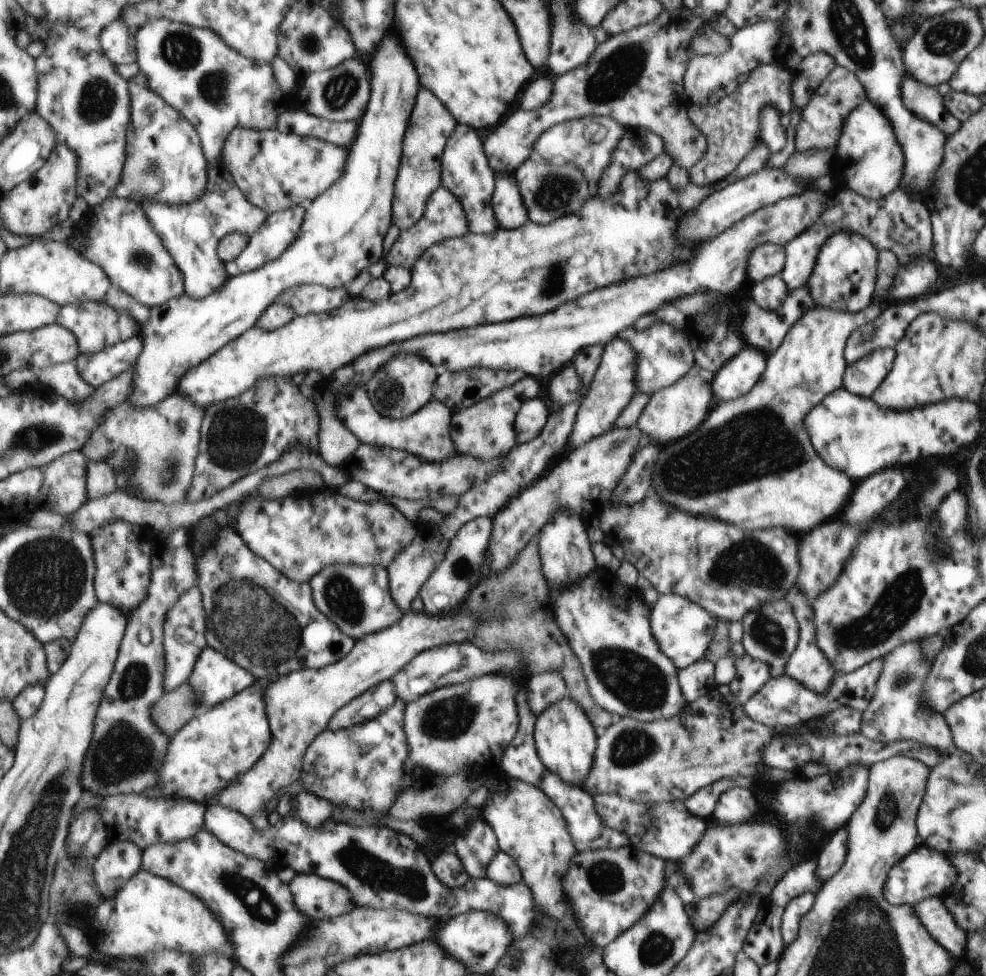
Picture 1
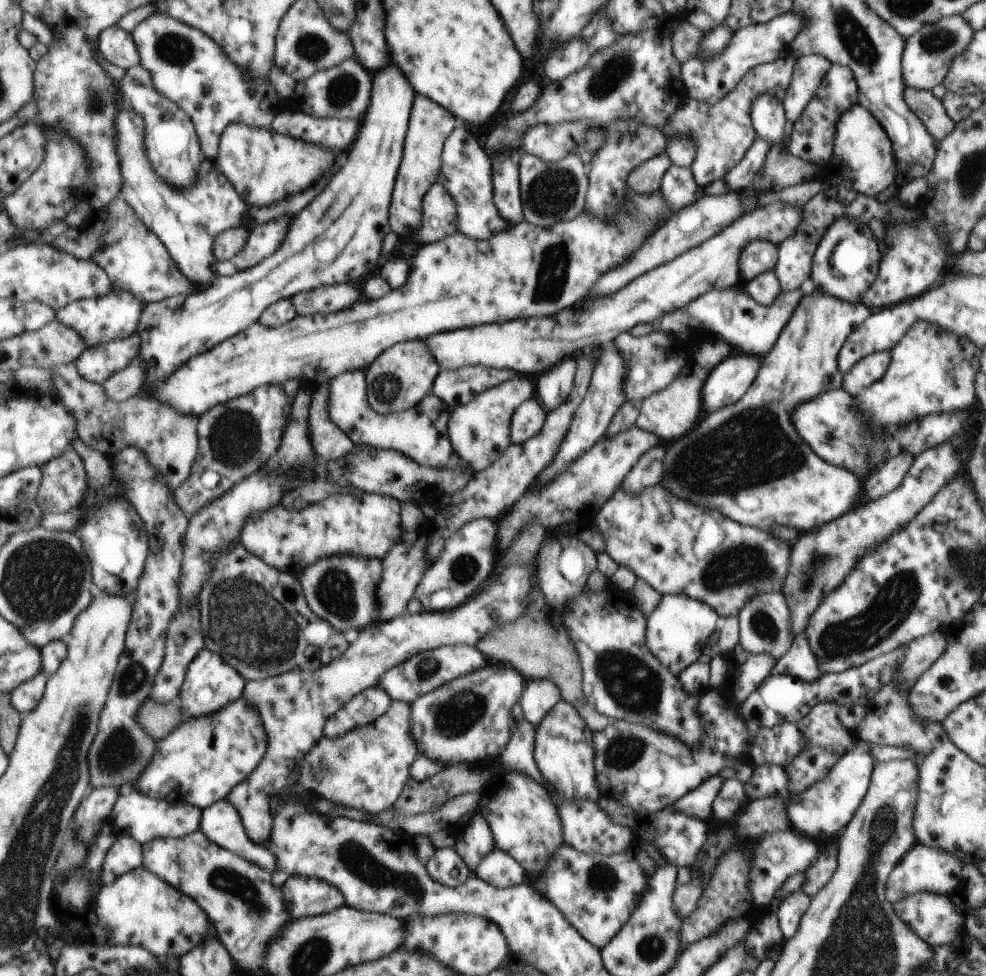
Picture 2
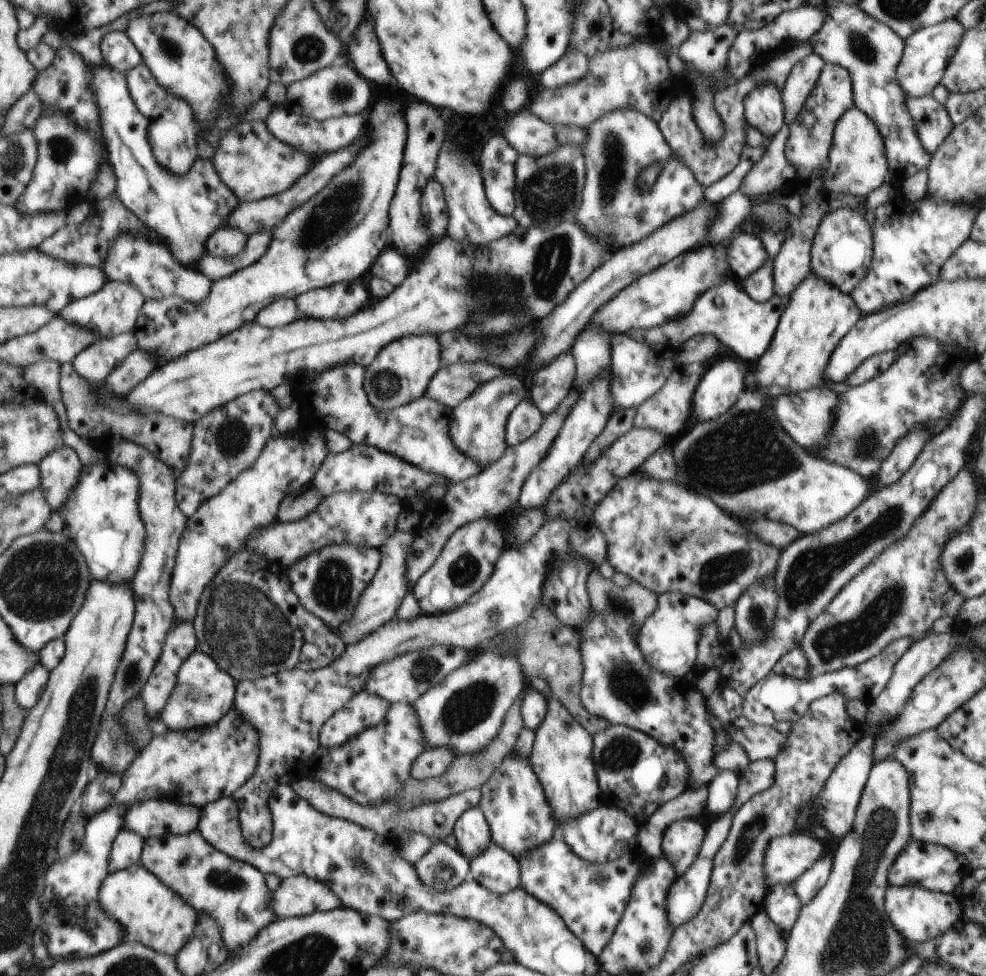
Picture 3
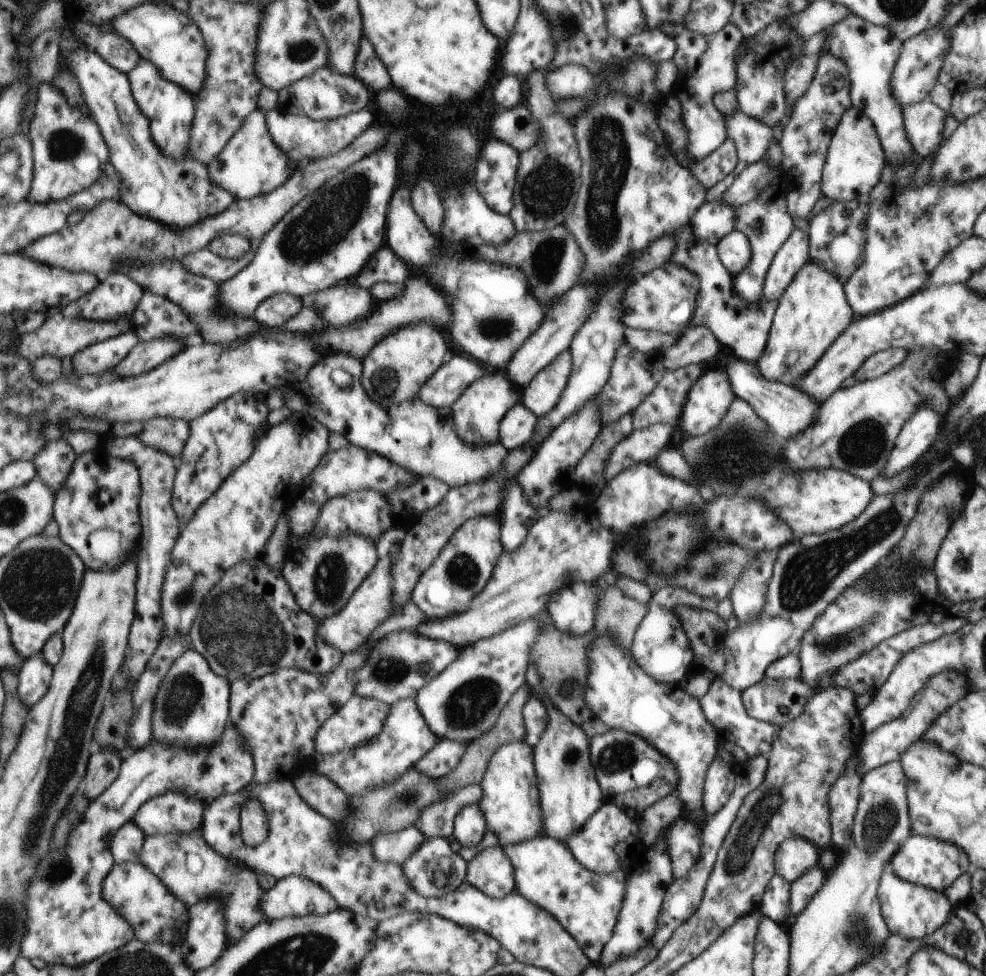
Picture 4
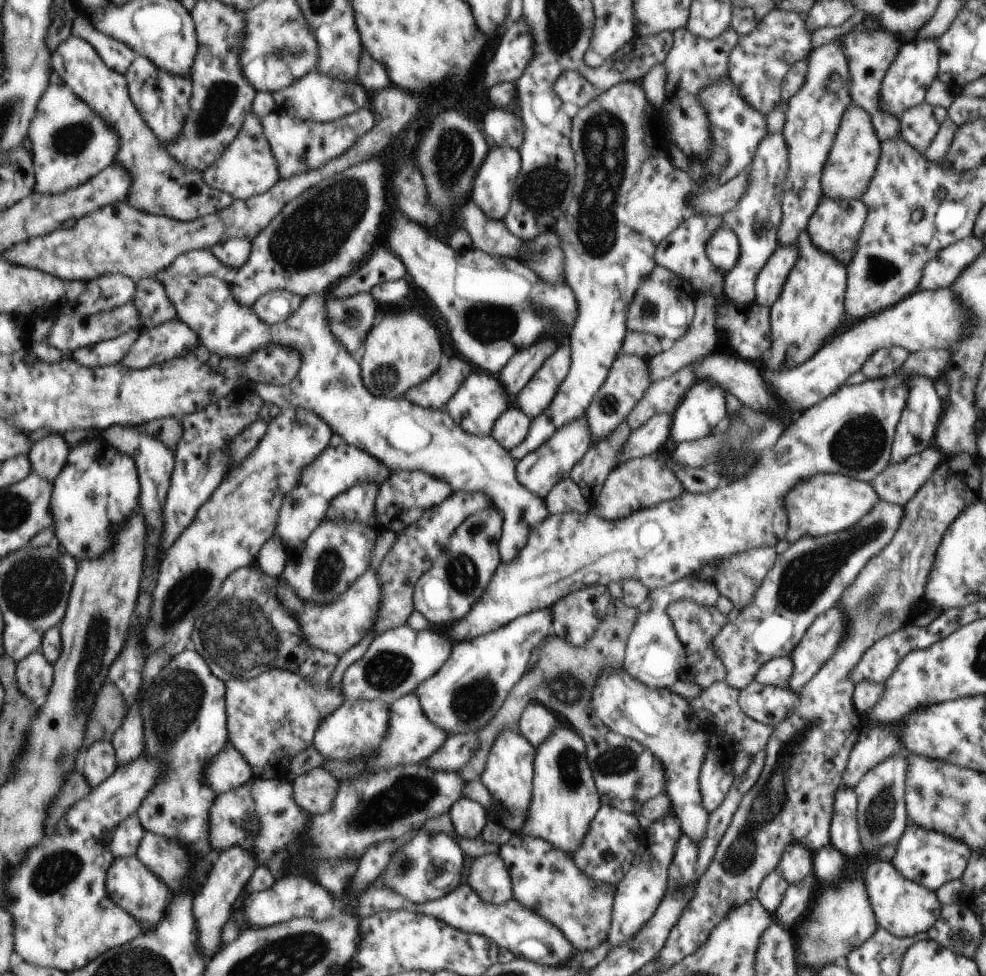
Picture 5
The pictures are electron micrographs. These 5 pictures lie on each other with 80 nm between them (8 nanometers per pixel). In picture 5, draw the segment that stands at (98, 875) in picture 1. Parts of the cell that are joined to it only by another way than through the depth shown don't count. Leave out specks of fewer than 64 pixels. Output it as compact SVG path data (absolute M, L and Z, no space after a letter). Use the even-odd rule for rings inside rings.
M137 813L126 818L118 826L114 834L114 841L110 844L115 858L137 856L139 845L142 844L145 836L146 830Z

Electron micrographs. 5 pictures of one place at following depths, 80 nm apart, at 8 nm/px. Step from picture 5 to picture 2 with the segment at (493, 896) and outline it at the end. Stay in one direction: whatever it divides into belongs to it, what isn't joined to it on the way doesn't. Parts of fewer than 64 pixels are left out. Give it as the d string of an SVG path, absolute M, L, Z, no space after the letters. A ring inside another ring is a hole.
M495 848L478 862L474 870L474 874L480 879L499 888L521 884L527 878L523 866L513 856Z

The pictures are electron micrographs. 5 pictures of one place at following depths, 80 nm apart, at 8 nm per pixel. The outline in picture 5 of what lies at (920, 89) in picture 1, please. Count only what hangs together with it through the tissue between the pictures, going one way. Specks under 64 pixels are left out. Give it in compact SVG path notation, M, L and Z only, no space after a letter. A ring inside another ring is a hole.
M925 101L912 106L898 116L901 139L923 154L937 134L941 122L947 118L946 110L929 106Z

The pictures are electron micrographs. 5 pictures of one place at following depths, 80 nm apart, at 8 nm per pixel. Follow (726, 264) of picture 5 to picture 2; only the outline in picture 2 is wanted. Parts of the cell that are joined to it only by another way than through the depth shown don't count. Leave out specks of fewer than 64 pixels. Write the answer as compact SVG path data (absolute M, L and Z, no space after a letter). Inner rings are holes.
M769 241L748 242L739 256L738 273L742 282L750 281L761 273L773 270L777 258L777 246Z

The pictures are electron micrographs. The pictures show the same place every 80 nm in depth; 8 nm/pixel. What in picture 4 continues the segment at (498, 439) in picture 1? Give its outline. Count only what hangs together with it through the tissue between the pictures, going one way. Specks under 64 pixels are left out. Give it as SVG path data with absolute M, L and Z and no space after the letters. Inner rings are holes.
M488 372L483 377L474 380L457 400L449 407L453 415L453 429L464 443L478 445L491 445L498 442L498 428L501 420L513 408L515 402L519 402L519 389L513 386L509 378L503 376L503 372L491 374Z

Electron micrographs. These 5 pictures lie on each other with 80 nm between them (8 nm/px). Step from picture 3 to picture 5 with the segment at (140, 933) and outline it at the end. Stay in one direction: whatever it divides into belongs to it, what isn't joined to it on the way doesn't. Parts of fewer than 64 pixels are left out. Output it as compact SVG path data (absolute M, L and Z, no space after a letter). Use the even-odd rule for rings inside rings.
M138 856L115 858L106 883L110 897L139 921L143 933L156 929L163 922L174 900L174 892L168 884L145 866Z

